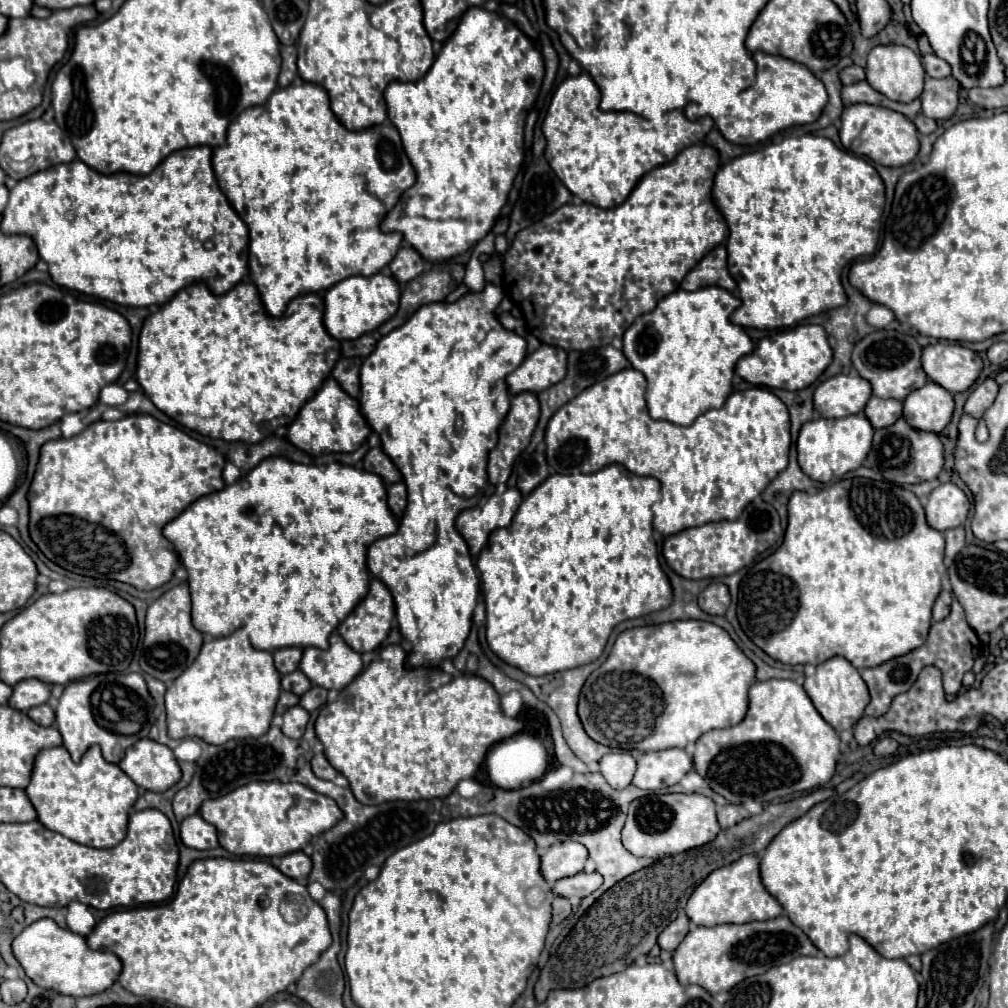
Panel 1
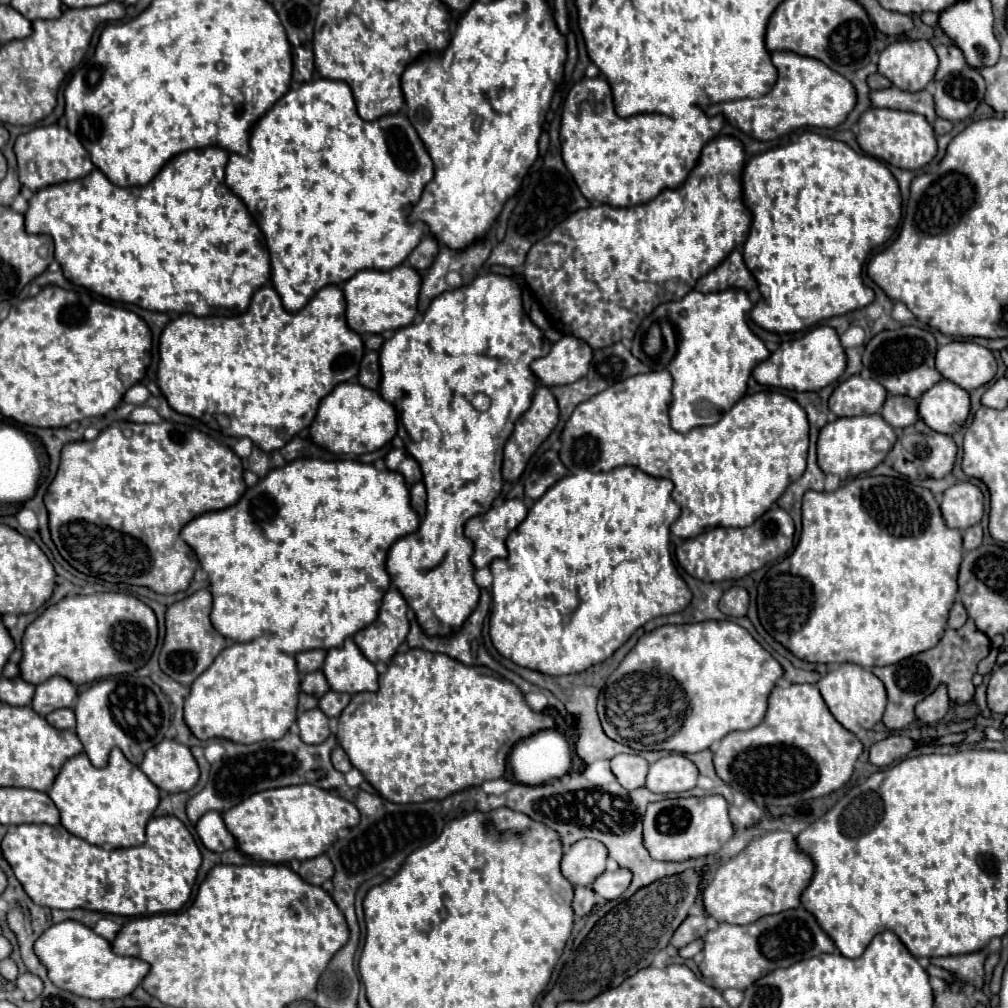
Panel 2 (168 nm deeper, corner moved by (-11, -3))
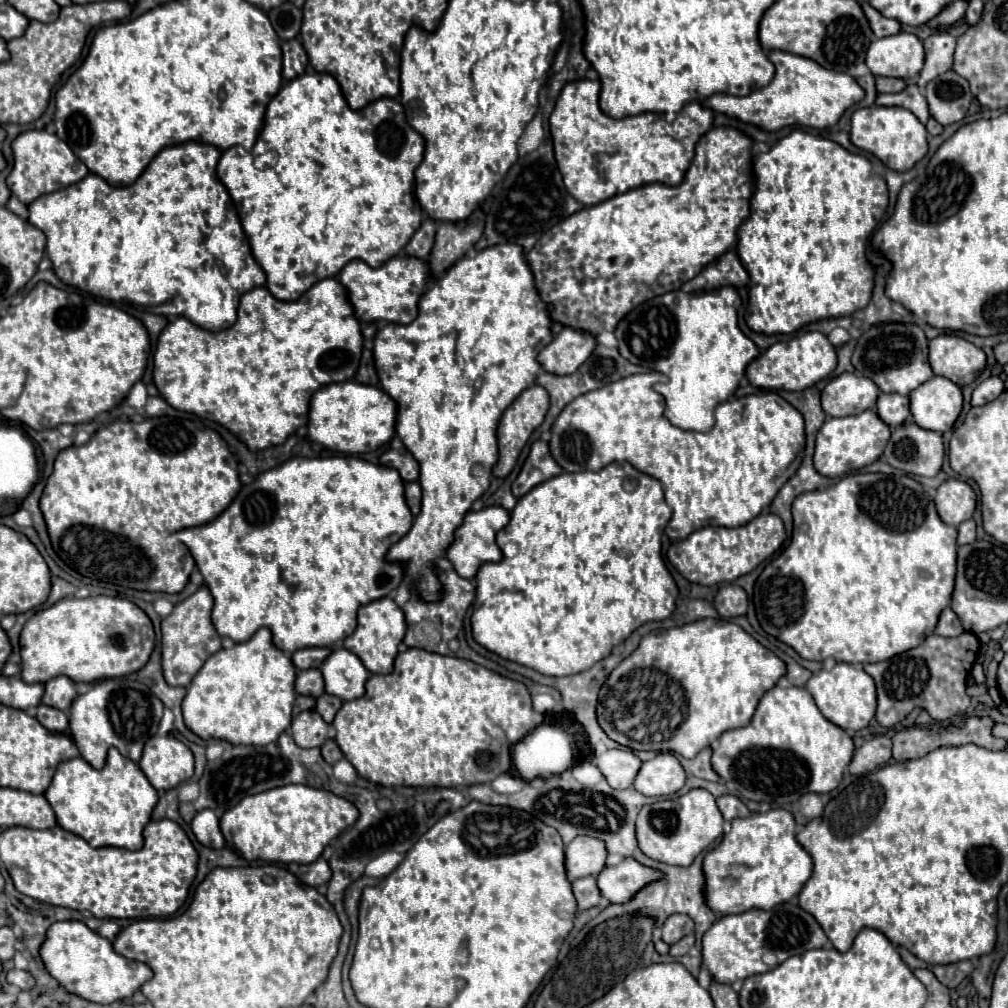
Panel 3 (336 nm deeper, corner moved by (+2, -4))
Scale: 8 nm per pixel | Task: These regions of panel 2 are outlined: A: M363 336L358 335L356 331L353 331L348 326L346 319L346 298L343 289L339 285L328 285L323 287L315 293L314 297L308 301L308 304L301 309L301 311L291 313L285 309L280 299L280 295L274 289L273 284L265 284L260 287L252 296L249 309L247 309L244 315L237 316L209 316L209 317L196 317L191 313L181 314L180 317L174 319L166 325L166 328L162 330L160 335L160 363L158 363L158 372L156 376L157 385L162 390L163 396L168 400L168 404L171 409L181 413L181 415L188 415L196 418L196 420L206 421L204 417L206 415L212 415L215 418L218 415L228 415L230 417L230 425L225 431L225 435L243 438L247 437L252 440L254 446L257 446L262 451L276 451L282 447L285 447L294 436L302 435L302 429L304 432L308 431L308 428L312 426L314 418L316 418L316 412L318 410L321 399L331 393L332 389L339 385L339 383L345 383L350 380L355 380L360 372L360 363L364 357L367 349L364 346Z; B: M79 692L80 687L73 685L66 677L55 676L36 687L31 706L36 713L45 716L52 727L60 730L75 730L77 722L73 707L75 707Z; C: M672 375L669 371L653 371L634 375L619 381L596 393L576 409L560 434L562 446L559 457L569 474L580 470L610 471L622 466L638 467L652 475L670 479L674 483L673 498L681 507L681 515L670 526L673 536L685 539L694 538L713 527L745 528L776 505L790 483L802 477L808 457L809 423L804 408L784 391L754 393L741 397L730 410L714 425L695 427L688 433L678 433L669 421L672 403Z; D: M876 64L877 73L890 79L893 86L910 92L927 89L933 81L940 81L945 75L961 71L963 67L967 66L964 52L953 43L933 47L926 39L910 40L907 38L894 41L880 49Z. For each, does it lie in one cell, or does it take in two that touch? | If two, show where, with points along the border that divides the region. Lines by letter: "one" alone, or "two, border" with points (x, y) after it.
A: one
B: two, border (72, 708), (55, 708), (44, 715)
C: one
D: two, border (935, 47), (934, 50), (938, 63), (933, 77), (934, 80)

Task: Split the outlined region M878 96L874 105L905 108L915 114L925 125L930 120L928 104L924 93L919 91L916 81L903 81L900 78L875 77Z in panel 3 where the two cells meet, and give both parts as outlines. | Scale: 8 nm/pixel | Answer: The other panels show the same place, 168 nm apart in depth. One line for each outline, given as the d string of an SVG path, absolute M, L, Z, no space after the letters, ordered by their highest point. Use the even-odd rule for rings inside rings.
M882 76L875 77L875 87L877 93L897 93L903 91L906 87L906 81L900 78L886 78Z
M908 81L903 91L897 93L878 93L874 105L905 108L915 114L925 125L930 120L928 104L924 93L919 91L916 81Z

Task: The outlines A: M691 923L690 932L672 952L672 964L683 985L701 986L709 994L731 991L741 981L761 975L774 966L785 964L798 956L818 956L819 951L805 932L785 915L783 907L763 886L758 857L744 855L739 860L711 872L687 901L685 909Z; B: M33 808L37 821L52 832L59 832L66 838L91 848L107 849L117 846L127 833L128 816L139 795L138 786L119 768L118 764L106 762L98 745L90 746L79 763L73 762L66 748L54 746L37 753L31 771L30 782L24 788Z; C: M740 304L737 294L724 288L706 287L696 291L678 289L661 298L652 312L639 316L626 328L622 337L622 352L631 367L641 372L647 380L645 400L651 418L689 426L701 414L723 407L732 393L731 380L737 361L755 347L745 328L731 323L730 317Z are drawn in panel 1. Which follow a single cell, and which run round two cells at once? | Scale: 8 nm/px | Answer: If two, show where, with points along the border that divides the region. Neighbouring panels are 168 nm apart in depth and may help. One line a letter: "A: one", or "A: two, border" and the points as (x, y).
A: two, border (784, 914), (746, 923), (691, 926)
B: one
C: one

